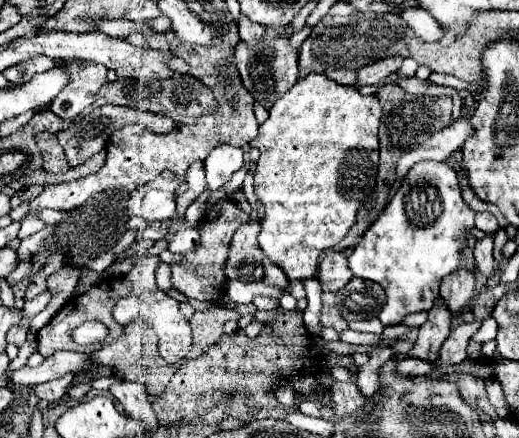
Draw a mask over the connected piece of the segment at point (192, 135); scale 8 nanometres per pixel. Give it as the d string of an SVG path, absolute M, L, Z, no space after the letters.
M217 37L213 41L213 45L209 45L209 47L183 43L177 39L177 41L171 41L171 53L181 57L189 65L191 75L195 79L199 79L201 83L205 83L207 87L213 89L213 93L217 95L217 107L211 107L209 113L203 113L195 123L177 125L171 133L165 133L165 135L153 133L137 123L117 129L117 133L113 133L113 139L107 145L105 167L101 167L95 175L89 175L85 179L67 181L67 183L59 183L59 185L47 185L43 189L43 193L37 199L33 199L31 211L45 209L45 207L69 211L69 209L81 207L91 195L97 195L99 191L105 191L105 189L123 189L123 191L131 193L137 187L153 181L165 169L183 177L185 171L189 169L189 165L197 159L205 159L209 155L209 151L217 145L217 141L243 147L245 143L249 143L251 139L257 137L259 125L253 115L255 101L253 101L251 93L245 89L245 85L239 77L237 65L233 63L235 47L223 43L221 37Z

